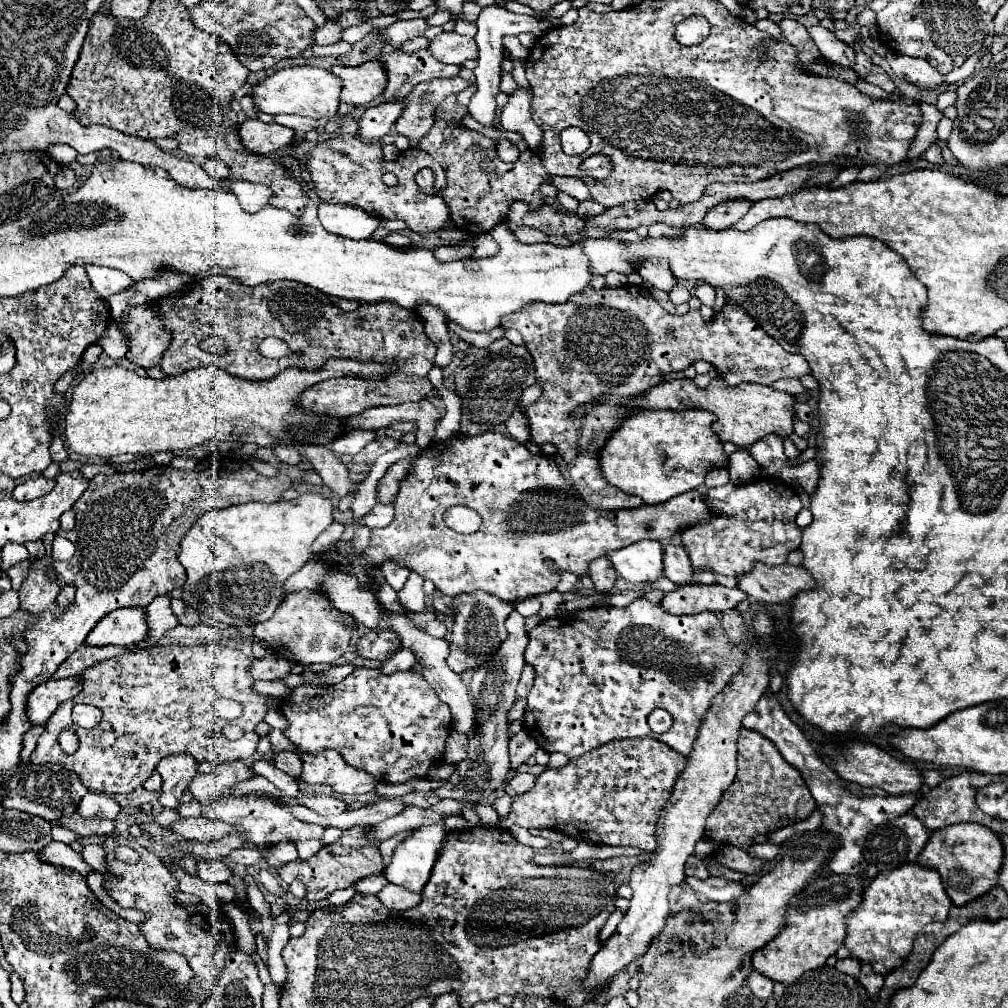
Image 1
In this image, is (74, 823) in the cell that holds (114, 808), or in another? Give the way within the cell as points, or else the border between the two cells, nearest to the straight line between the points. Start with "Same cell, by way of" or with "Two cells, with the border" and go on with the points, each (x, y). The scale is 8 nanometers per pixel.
Two cells, with the border (76, 812), (79, 816), (84, 817), (84, 819), (102, 818), (114, 820)

